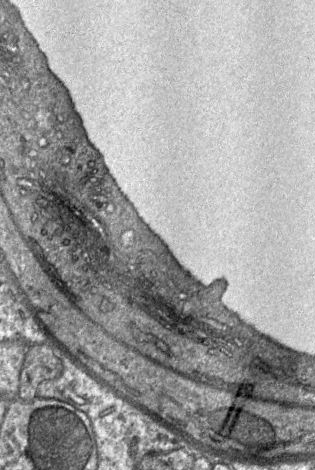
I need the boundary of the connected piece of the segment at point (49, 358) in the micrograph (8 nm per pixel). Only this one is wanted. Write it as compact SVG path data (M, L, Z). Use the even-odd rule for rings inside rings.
M51 343L28 345L20 372L17 398L26 402L34 400L39 384L56 379L61 373L62 363L54 355Z

